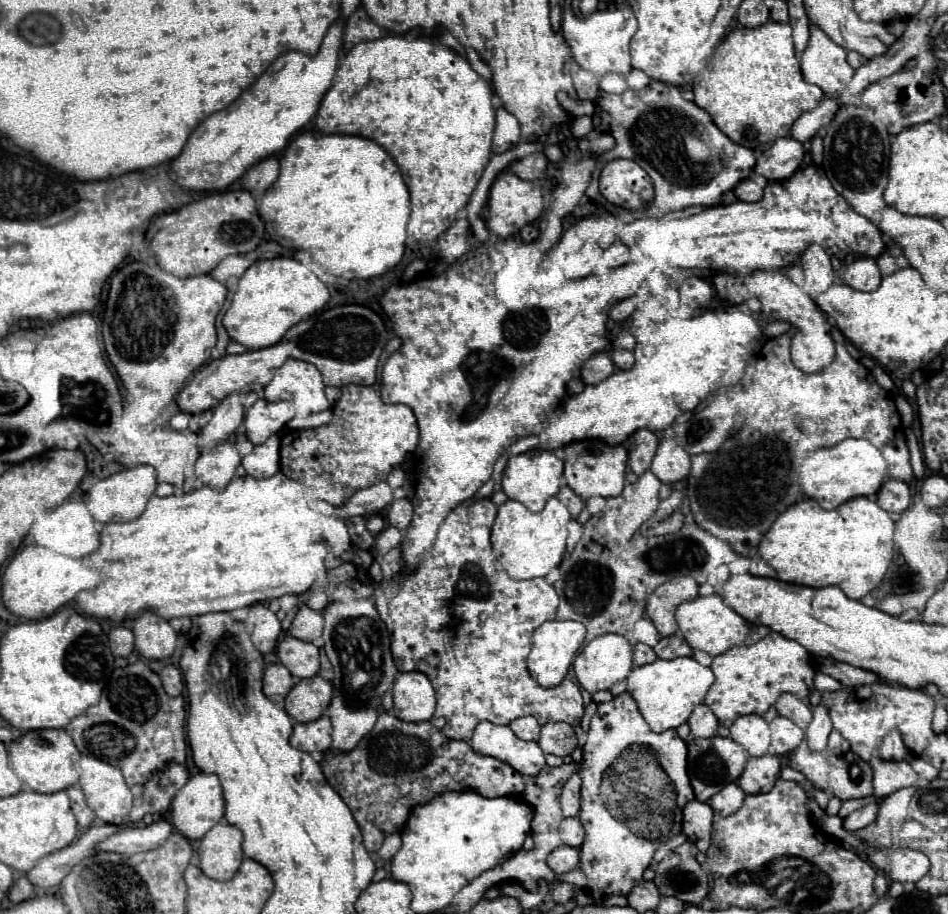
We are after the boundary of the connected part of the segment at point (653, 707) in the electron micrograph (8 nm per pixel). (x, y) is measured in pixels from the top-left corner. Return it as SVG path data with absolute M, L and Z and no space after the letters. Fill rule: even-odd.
M679 657L671 661L657 659L655 663L633 667L631 675L627 677L627 693L637 701L649 729L661 733L667 729L677 729L681 723L685 723L693 707L703 701L711 683L711 669L699 665L693 657Z

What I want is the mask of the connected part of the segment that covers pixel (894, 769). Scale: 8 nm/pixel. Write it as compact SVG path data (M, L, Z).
M875 757L871 765L875 769L875 797L887 797L897 789L913 787L919 779L919 775L907 761L883 761Z

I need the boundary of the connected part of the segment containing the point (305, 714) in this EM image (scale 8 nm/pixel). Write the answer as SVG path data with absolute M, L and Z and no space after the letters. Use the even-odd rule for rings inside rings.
M321 675L299 679L285 699L285 709L295 721L321 717L333 699L333 685Z

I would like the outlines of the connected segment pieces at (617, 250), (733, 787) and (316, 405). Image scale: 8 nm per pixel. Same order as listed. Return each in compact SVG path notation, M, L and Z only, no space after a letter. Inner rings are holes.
M617 241L617 243L613 243L611 247L607 247L607 251L603 251L603 255L601 255L601 259L599 259L599 263L595 265L595 275L603 275L603 273L607 273L609 269L613 269L613 267L617 267L617 265L621 265L623 263L623 257L621 255L627 255L627 245L623 245L621 241Z
M729 783L727 787L723 787L723 791L713 795L709 803L717 815L727 817L727 815L733 815L735 811L739 811L739 807L743 805L743 799L745 799L743 789L737 783Z
M287 359L275 373L271 383L265 387L267 401L291 401L299 417L331 409L331 401L325 397L325 383L315 365Z

